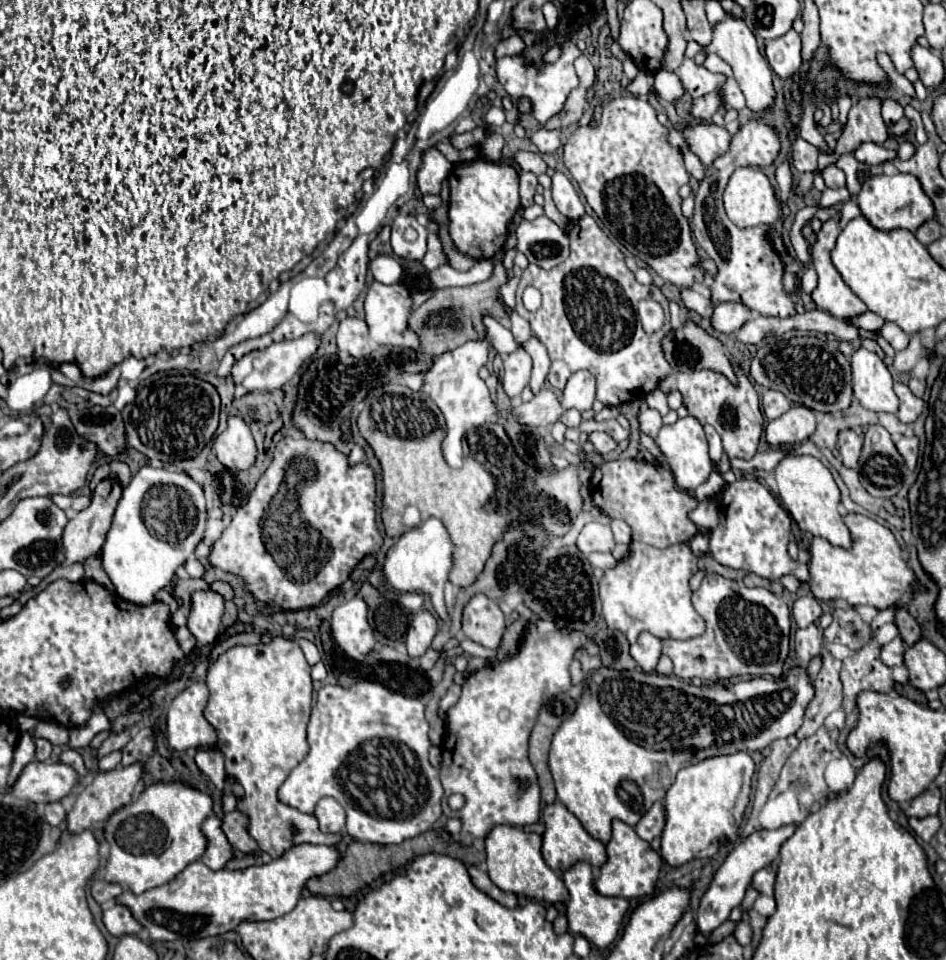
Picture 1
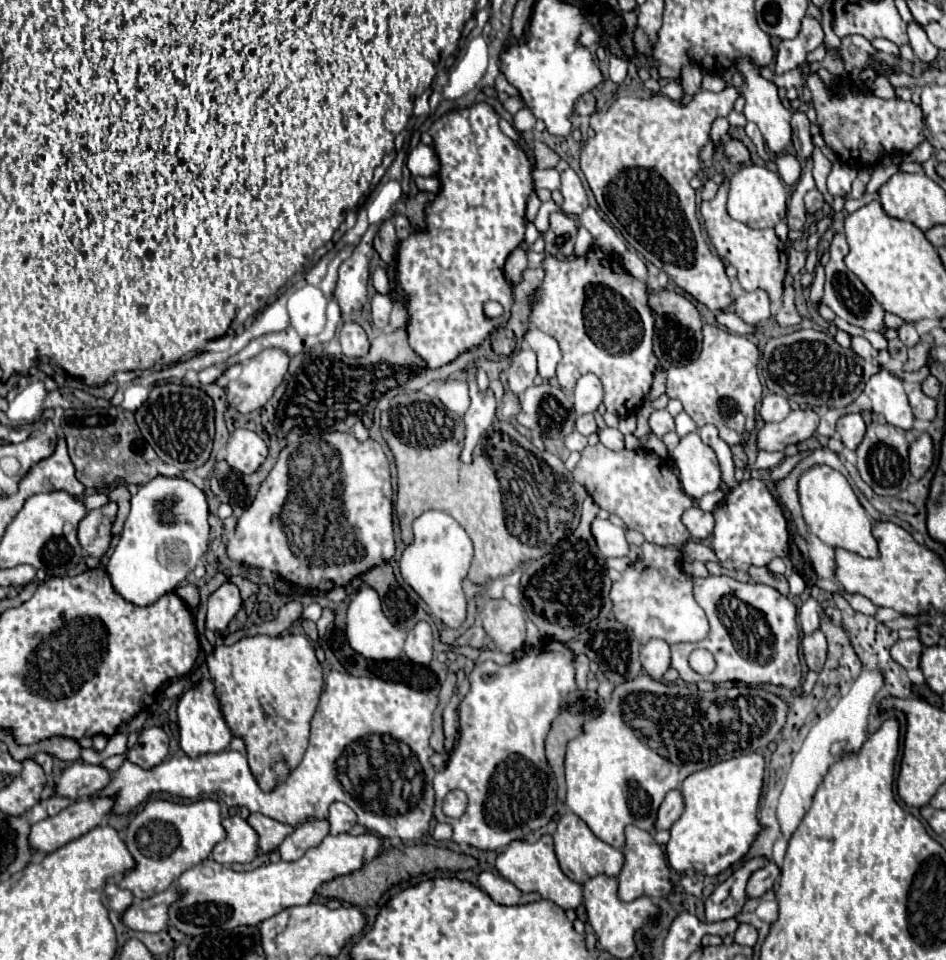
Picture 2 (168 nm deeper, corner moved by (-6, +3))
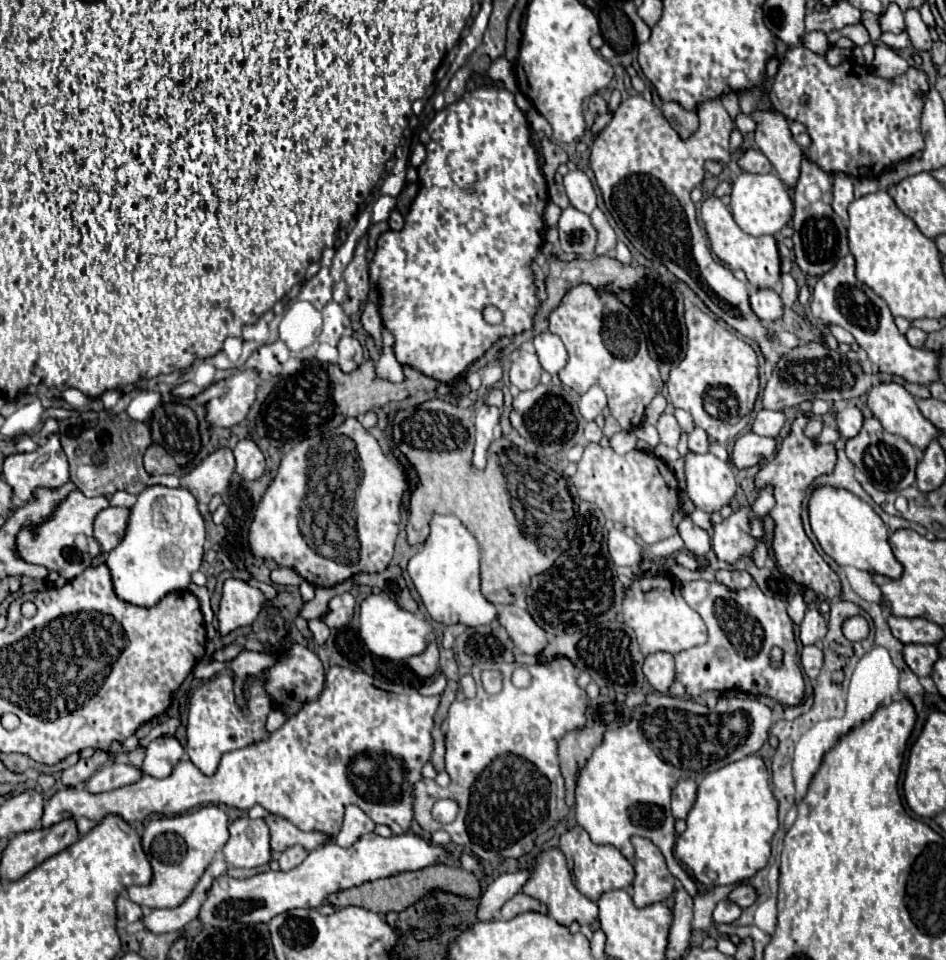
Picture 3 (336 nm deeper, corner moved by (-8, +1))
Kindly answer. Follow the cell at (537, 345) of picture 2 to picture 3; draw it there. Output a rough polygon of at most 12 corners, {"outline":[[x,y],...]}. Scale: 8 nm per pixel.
{"outline":[[552,332],[536,336],[542,368],[558,374],[568,362],[564,342]]}

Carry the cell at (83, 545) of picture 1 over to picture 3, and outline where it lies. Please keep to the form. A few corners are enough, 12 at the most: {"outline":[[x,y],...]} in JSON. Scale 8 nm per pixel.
{"outline":[[106,508],[94,520],[94,536],[110,552],[126,532],[130,510]]}

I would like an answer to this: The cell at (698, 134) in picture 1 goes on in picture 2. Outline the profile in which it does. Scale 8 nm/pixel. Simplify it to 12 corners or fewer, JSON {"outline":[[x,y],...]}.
{"outline":[[740,140],[724,142],[726,158],[734,164],[750,160],[748,148]]}

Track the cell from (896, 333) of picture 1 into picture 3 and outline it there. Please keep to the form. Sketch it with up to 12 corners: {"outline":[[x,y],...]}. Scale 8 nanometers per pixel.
{"outline":[[920,328],[906,332],[908,342],[914,348],[924,346],[926,332]]}

